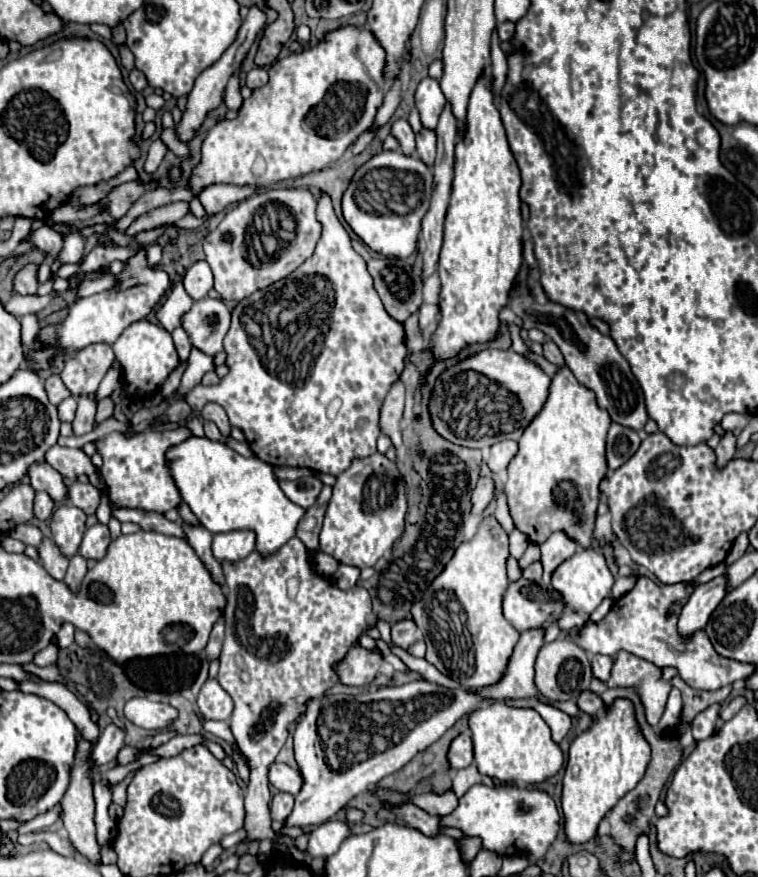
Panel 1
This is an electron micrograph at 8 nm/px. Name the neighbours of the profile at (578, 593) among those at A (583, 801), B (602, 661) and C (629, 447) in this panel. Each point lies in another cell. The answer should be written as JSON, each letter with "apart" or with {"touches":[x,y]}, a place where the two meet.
{"A":"apart","B":"apart","C":"apart"}

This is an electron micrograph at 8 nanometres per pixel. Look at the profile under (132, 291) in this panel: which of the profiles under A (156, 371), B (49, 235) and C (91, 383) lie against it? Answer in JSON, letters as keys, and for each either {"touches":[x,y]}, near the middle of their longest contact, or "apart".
{"A":{"touches":[126,328]},"B":"apart","C":{"touches":[96,343]}}

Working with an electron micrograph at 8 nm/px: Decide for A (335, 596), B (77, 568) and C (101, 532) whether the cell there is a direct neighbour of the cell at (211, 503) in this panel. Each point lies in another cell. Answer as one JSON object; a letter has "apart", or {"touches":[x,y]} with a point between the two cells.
{"A":{"touches":[277,551]},"B":"apart","C":"apart"}

